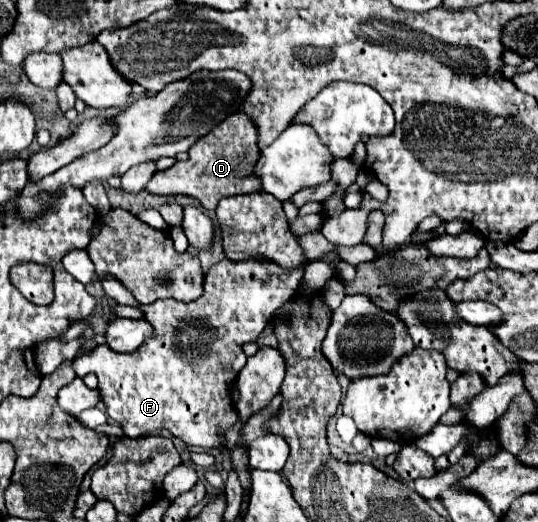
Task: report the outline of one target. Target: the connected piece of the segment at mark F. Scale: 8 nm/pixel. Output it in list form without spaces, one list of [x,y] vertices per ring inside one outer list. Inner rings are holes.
[[[223,259],[215,263],[205,275],[205,293],[197,301],[181,303],[175,299],[160,299],[151,305],[141,305],[145,321],[153,325],[153,335],[137,351],[117,355],[108,345],[98,345],[89,353],[73,359],[75,373],[95,373],[99,377],[99,393],[107,407],[107,413],[115,423],[121,425],[125,437],[140,437],[157,429],[167,429],[173,437],[181,439],[187,445],[219,449],[223,453],[227,449],[225,433],[237,421],[231,391],[241,367],[247,361],[243,345],[257,341],[261,331],[267,327],[273,311],[295,295],[301,277],[303,269],[291,269],[291,273],[283,273],[283,269],[279,269],[279,265],[271,265],[271,261],[233,263],[229,259]],[[213,307],[219,309],[219,315],[213,315],[209,311]]]

